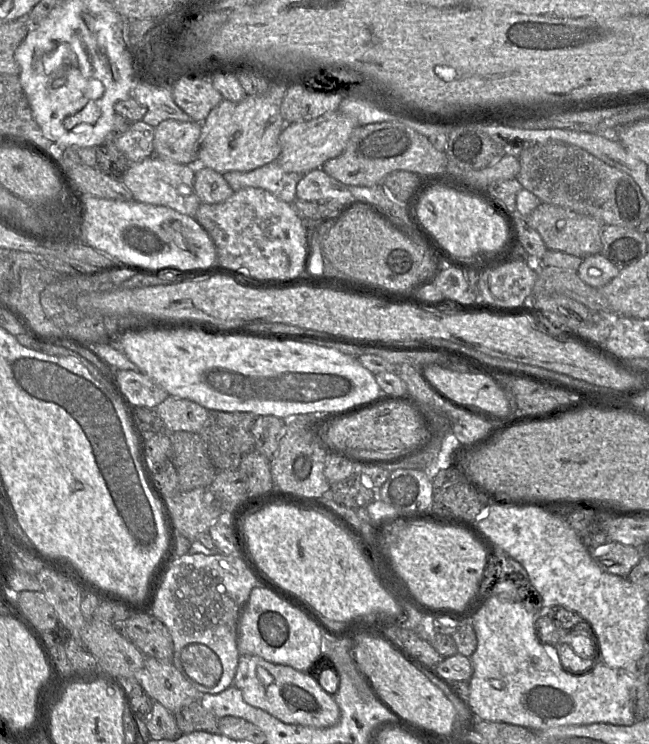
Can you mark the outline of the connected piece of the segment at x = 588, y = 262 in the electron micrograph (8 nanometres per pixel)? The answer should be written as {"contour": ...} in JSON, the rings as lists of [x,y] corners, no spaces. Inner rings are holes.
{"contour":[[[601,253],[582,258],[577,270],[580,279],[594,288],[603,287],[619,273],[620,268]]]}

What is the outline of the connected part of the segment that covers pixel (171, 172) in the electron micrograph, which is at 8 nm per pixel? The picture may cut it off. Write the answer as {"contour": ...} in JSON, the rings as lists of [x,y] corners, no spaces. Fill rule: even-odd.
{"contour":[[[150,156],[136,163],[131,163],[128,170],[121,177],[121,181],[133,194],[135,201],[166,206],[181,214],[195,217],[201,202],[195,193],[194,177],[194,165],[181,164],[163,157]]]}

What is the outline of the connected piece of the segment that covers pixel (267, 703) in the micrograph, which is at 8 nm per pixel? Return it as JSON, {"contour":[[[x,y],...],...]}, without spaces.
{"contour":[[[256,655],[240,656],[233,685],[241,691],[248,704],[287,724],[323,728],[335,725],[341,717],[334,696],[321,687],[312,673],[274,664]]]}

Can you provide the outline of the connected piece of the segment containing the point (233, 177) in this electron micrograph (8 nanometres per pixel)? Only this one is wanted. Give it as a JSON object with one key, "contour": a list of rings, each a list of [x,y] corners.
{"contour":[[[276,159],[248,172],[226,172],[222,175],[234,192],[260,188],[291,204],[296,199],[296,186],[305,174],[285,172]]]}

